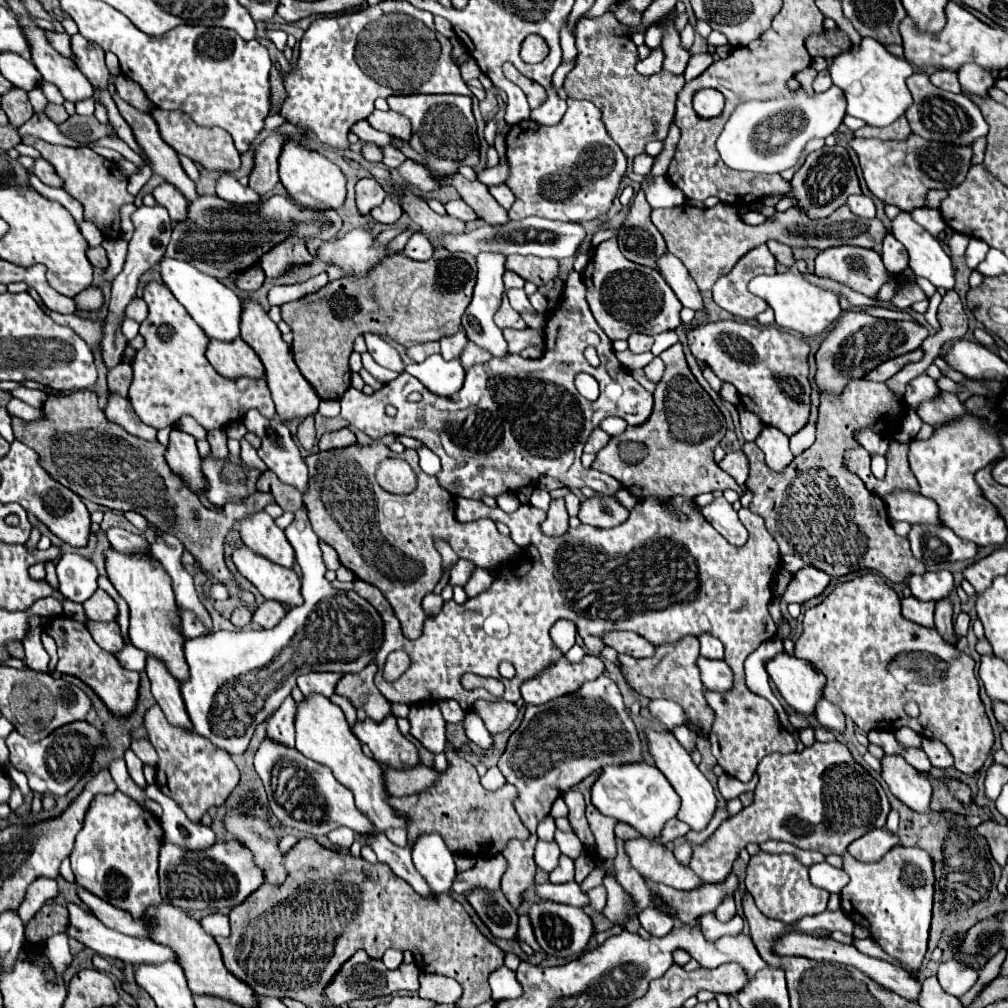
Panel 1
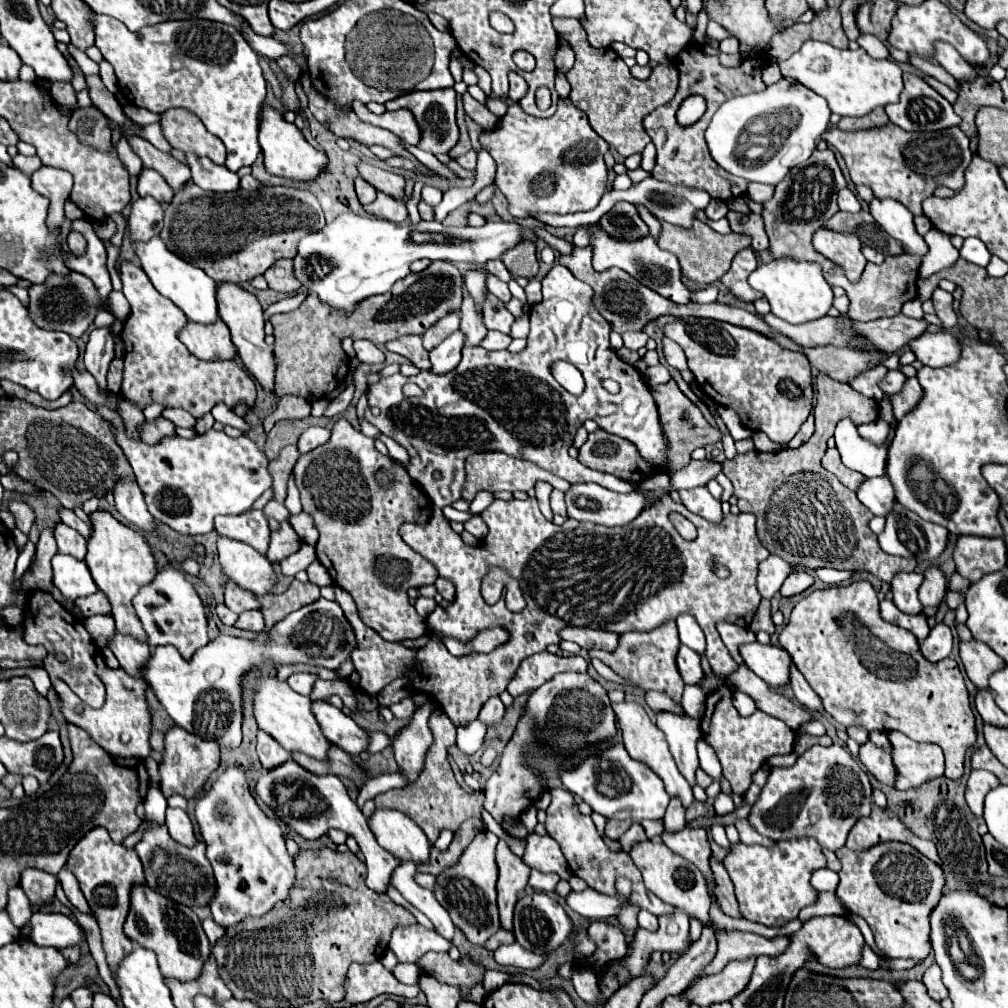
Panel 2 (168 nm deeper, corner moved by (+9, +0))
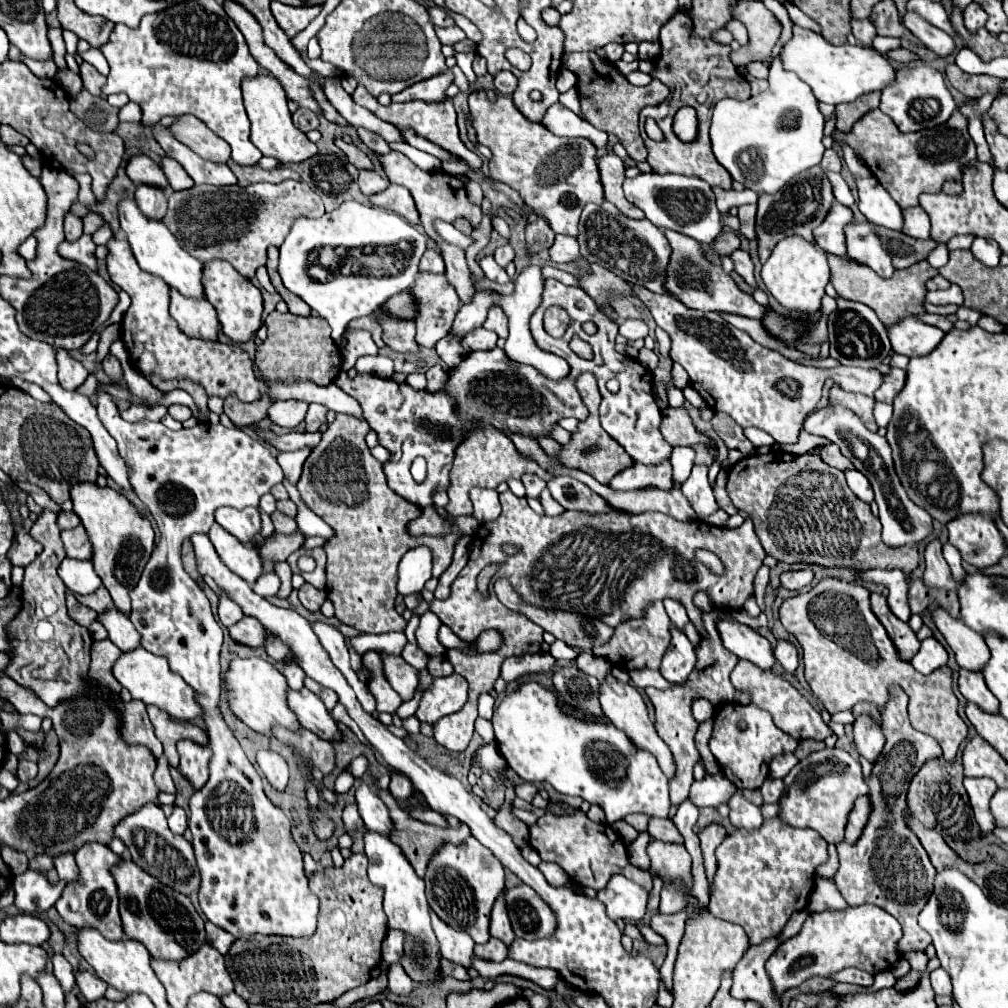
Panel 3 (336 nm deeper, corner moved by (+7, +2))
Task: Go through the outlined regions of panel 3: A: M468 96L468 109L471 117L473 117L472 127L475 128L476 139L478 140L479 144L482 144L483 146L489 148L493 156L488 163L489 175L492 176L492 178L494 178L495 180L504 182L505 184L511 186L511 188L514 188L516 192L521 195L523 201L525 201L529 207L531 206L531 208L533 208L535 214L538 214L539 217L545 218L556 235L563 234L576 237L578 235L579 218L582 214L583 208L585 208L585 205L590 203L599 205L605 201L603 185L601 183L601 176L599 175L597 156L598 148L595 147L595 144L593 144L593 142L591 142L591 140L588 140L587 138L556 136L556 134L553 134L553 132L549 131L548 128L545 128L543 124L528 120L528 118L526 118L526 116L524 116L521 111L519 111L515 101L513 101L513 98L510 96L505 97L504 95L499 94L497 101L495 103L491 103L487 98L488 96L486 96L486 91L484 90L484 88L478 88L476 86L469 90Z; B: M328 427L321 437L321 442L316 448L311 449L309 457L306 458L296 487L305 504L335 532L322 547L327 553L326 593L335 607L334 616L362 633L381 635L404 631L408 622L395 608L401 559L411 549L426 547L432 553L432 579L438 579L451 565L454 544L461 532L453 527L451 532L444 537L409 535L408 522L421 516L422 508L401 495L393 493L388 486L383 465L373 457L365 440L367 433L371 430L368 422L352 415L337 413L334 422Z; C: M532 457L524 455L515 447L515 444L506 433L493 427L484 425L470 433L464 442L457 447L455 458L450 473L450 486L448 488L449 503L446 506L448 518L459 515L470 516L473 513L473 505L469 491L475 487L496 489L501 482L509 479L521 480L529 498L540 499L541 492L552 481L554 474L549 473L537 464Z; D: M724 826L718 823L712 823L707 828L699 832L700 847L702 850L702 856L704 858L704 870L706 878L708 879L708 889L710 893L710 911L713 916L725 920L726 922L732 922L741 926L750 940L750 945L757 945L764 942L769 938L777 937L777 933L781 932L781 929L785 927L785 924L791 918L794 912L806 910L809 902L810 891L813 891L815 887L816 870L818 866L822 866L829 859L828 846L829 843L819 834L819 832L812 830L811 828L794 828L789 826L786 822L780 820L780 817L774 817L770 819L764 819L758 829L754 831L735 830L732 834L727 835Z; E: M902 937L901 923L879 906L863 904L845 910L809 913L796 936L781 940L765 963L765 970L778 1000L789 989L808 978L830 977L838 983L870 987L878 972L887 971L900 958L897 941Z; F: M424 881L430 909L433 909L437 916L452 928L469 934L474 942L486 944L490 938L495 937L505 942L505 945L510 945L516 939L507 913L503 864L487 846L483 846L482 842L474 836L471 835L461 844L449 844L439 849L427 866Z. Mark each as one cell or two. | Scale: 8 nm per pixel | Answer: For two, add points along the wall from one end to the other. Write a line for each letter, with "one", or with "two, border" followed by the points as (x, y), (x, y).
A: one
B: one
C: two, border (521, 479), (527, 472), (532, 472), (536, 473), (546, 482)
D: two, border (728, 835), (716, 847), (715, 857), (717, 866), (711, 890)
E: two, border (873, 975), (858, 967), (845, 967), (830, 977)
F: two, border (504, 888), (492, 903), (489, 918), (489, 933), (492, 936)

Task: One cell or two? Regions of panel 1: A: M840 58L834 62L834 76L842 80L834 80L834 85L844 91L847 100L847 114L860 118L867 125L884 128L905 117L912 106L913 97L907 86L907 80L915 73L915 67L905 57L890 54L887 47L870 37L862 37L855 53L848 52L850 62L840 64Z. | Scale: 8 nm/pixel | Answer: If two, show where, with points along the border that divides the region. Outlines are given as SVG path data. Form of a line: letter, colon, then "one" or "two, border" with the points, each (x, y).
A: one

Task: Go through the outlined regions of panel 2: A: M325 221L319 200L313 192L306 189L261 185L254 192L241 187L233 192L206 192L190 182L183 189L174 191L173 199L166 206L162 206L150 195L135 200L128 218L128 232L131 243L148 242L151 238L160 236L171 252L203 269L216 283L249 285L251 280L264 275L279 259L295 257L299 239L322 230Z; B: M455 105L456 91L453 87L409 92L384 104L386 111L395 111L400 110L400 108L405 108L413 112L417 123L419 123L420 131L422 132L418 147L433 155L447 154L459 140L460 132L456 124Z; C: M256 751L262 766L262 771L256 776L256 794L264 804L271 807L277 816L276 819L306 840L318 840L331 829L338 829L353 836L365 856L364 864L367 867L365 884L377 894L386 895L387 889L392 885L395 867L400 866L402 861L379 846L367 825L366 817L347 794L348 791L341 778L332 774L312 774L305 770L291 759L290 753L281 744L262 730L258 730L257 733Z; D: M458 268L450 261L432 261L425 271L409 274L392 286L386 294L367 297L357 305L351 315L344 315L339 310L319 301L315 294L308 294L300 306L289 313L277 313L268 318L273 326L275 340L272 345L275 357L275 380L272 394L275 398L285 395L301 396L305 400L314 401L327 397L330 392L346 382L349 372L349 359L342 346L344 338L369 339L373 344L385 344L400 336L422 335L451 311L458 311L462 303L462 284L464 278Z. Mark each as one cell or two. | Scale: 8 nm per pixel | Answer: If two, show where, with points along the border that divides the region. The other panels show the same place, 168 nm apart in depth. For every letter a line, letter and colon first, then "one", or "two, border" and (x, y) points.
A: two, border (165, 206), (163, 221), (160, 235)
B: one
C: two, border (290, 759), (277, 767), (262, 769)
D: one

